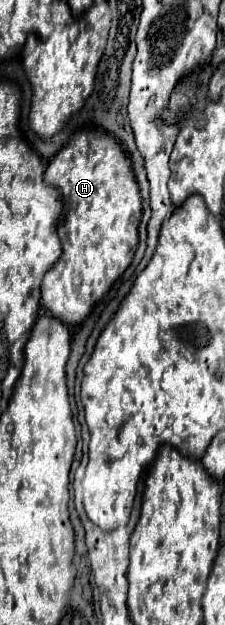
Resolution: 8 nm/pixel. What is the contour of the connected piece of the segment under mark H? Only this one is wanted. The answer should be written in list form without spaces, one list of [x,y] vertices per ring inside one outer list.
[[[83,129],[73,134],[73,138],[55,154],[47,166],[47,184],[59,188],[63,196],[63,216],[59,222],[59,238],[63,244],[63,254],[57,264],[45,274],[41,284],[41,304],[49,310],[53,318],[69,326],[81,324],[93,306],[103,298],[103,294],[121,278],[129,268],[133,254],[137,250],[137,226],[141,222],[141,194],[139,184],[123,146],[107,132]]]

